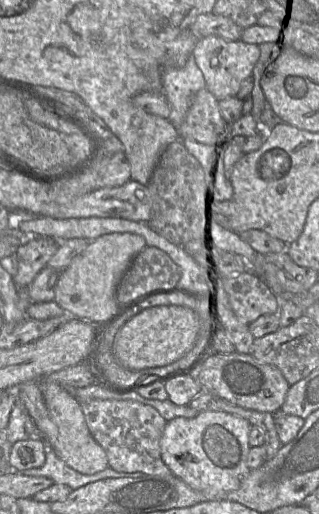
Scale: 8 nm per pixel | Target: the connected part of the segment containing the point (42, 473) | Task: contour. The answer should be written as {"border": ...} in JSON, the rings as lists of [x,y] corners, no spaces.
{"border":[[[48,446],[46,450],[46,460],[43,466],[22,471],[16,470],[16,472],[26,476],[47,477],[54,483],[68,485],[72,490],[107,478],[138,478],[144,476],[144,474],[141,472],[117,472],[109,466],[103,471],[92,475],[82,474],[69,467],[62,459],[57,456],[55,451]]]}

